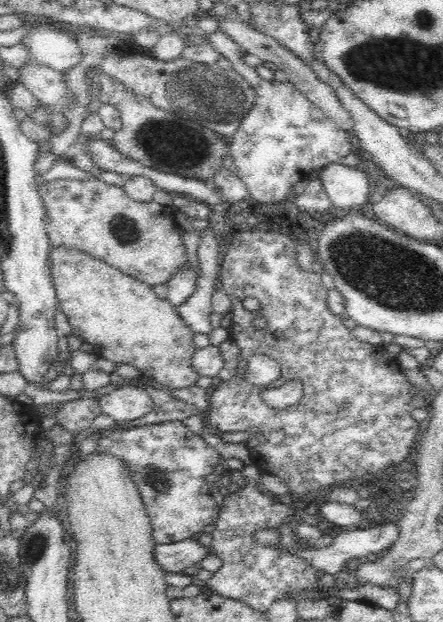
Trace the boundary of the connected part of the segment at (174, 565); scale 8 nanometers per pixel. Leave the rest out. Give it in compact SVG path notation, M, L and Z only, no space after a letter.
M196 539L179 541L171 544L155 545L155 560L167 574L181 573L187 567L196 565L213 549L199 544Z

